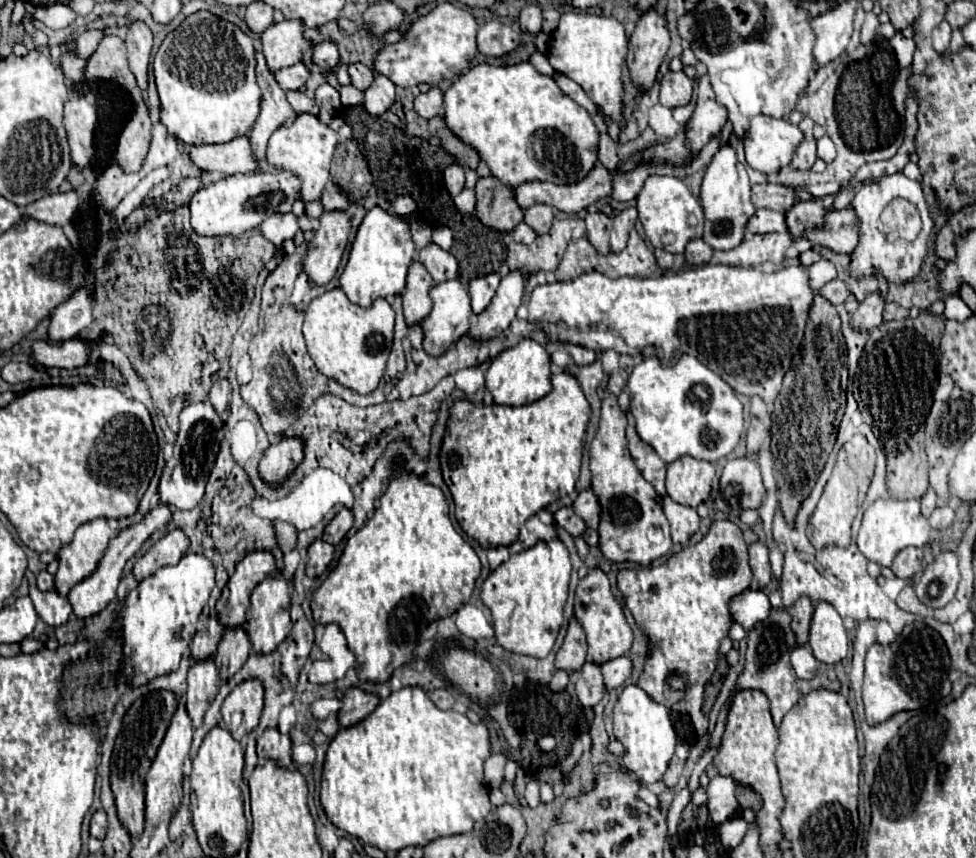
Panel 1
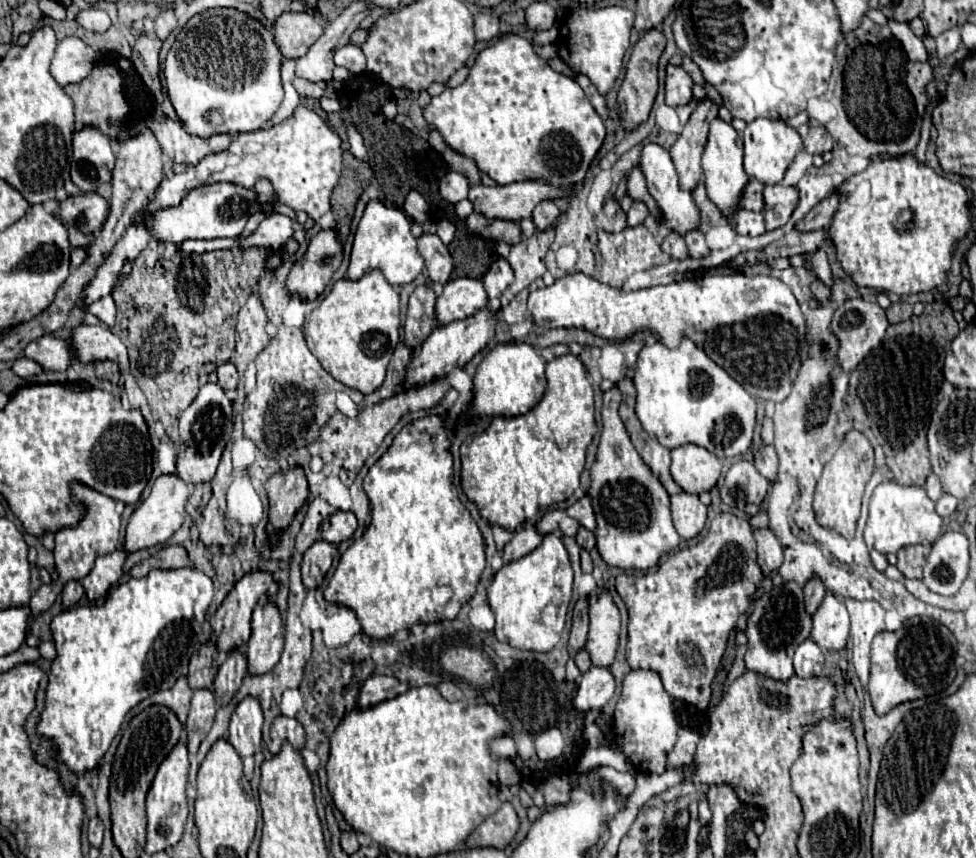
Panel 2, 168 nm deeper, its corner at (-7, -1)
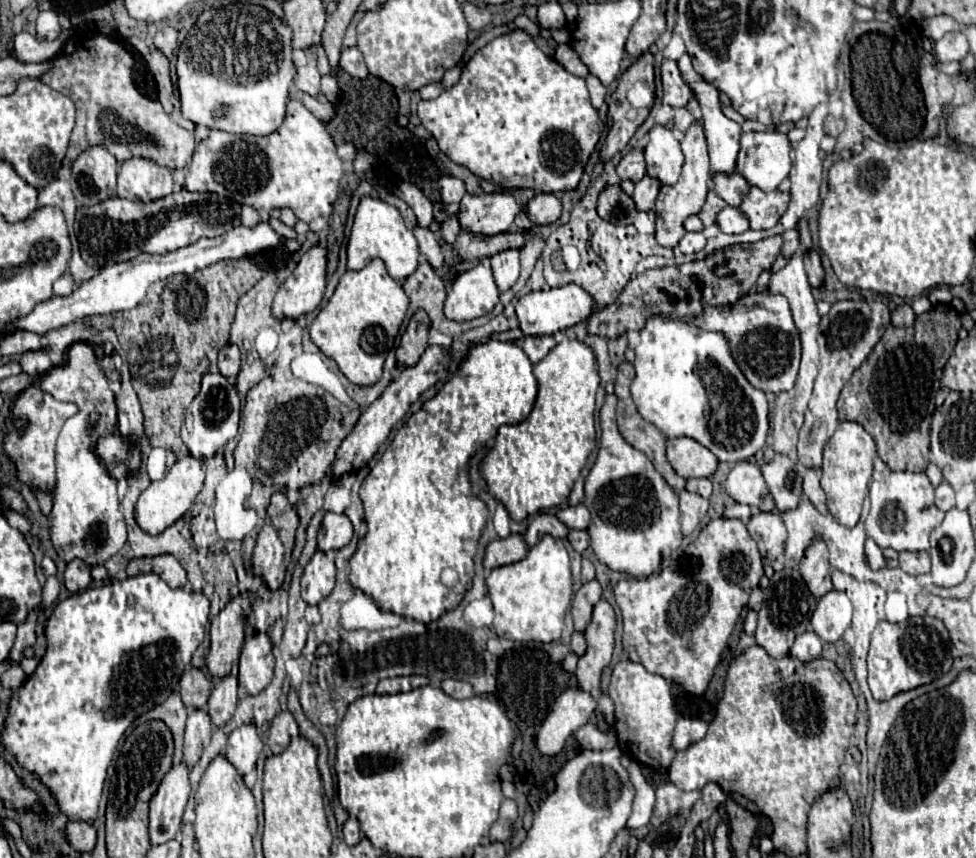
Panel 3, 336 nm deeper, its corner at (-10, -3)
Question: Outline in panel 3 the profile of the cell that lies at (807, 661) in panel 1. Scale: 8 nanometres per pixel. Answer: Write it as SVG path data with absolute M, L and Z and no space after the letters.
M806 630L804 634L796 636L796 642L792 644L790 652L796 658L800 658L802 662L814 660L814 658L818 658L822 654L822 640L812 630Z

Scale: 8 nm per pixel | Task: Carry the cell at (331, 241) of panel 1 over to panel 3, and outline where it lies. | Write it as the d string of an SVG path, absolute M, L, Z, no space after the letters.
M320 246L310 248L278 288L272 302L272 316L278 320L300 318L320 306L326 288L326 250Z

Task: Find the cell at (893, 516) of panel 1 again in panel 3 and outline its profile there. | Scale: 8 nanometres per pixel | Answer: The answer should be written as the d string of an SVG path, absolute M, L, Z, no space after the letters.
M890 472L886 480L872 480L870 504L866 534L874 538L880 548L894 548L896 552L928 550L930 532L944 518L944 512L934 504L934 486L924 472Z

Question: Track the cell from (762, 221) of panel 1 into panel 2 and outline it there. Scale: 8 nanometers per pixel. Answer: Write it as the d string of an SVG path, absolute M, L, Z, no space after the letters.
M739 210L733 216L733 228L737 234L747 234L747 236L759 236L765 234L765 216L761 212L749 212L749 210Z

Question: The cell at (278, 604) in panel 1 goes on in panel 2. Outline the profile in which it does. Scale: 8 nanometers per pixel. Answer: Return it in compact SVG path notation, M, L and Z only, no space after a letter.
M273 600L259 604L253 610L251 638L247 642L249 674L269 672L283 652L285 644L285 620Z

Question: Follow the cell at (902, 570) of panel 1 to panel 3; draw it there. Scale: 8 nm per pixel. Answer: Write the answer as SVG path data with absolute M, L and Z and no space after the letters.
M900 552L898 562L900 568L912 576L930 572L930 558L926 552Z

